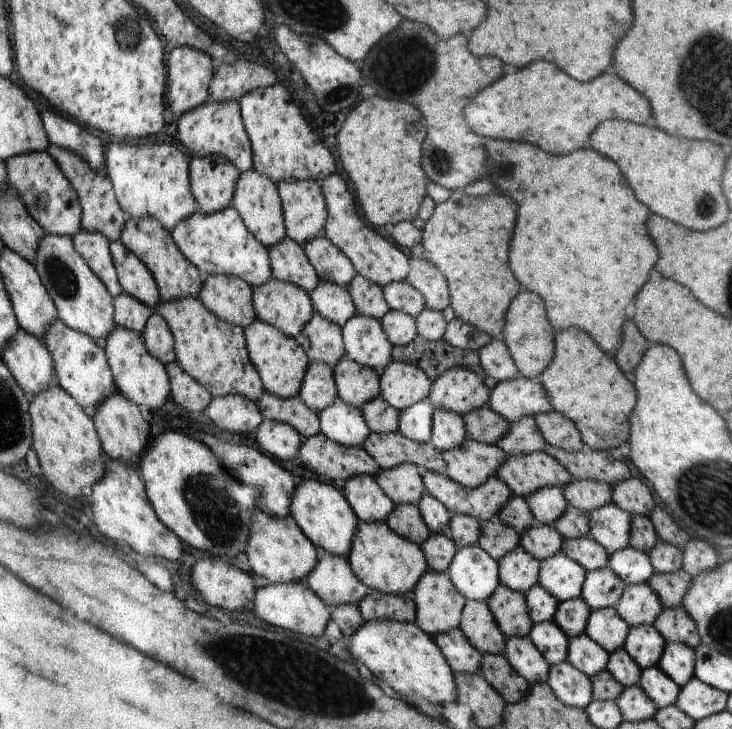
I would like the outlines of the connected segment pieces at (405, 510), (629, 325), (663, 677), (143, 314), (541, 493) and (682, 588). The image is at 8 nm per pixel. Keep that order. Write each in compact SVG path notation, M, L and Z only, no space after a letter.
M413 504L394 505L385 521L396 534L419 546L431 535L419 508Z
M628 320L624 324L624 332L622 332L621 345L617 349L614 360L620 367L620 370L629 378L632 379L636 367L640 364L644 352L648 348L644 336L640 334L640 330L634 326L632 320Z
M659 667L641 669L639 685L642 690L655 702L657 708L675 704L680 687Z
M120 293L113 298L115 324L142 334L146 321L154 312L152 308L134 298L131 294Z
M560 487L538 489L525 499L531 508L535 522L540 525L554 526L568 506Z
M682 567L671 573L652 573L648 578L648 586L659 596L664 609L682 607L683 596L691 583L692 577Z

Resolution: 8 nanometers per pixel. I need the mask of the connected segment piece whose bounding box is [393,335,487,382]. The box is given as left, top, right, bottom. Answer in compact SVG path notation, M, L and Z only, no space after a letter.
M417 335L407 345L393 347L393 360L420 367L432 382L453 366L466 367L476 372L483 382L487 376L480 364L478 351L454 348L443 338L429 341Z

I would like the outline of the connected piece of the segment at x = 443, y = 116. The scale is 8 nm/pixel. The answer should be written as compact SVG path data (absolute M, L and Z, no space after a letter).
M403 18L359 63L364 84L370 84L378 96L410 102L424 114L428 136L422 144L422 170L433 183L449 191L464 189L489 174L486 138L469 128L462 112L481 90L504 74L498 58L472 54L469 39L460 33L442 40L429 26Z

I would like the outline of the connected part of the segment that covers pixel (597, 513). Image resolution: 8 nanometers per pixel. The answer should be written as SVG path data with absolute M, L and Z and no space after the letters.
M616 503L599 506L587 517L589 536L603 546L608 554L629 545L631 514Z

